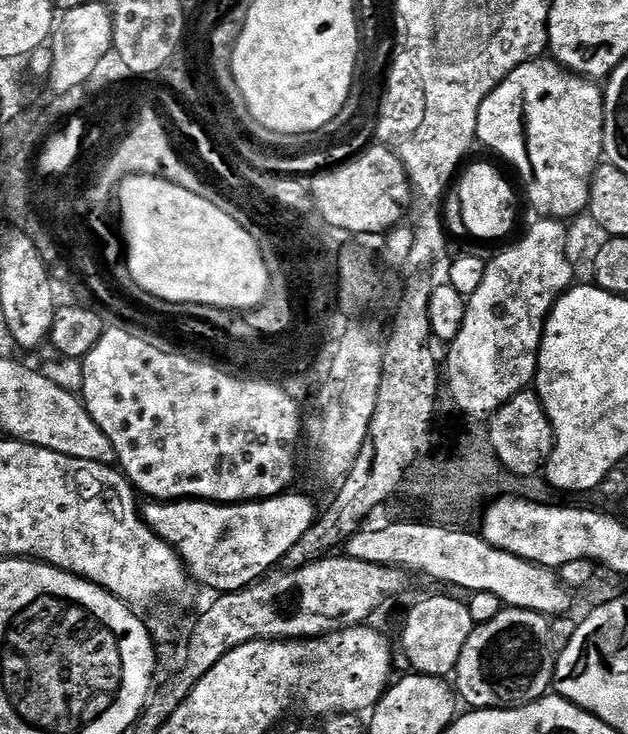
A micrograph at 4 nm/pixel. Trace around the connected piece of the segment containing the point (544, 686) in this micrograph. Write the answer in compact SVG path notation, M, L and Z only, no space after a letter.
M505 607L490 622L475 625L454 671L455 691L472 710L521 708L549 695L556 678L557 655L549 617L525 608Z

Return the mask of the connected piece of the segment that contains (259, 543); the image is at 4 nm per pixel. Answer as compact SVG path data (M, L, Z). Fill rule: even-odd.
M289 490L282 496L272 496L269 500L246 500L243 504L216 504L213 500L157 500L155 498L149 499L147 503L148 505L143 505L142 515L144 521L148 524L148 528L154 530L154 534L158 538L165 540L178 553L181 560L184 561L184 567L188 569L189 577L195 583L197 580L198 583L205 584L208 588L213 588L213 593L216 594L240 592L248 585L255 584L265 574L271 573L281 563L283 557L289 554L290 550L297 545L298 540L316 524L318 517L315 502L308 496L299 496L296 490Z

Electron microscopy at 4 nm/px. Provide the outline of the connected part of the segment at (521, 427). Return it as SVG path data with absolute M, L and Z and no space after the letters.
M532 390L519 392L514 398L510 398L510 402L492 413L487 430L490 442L505 470L513 472L515 476L537 475L547 465L556 441L543 399L539 395L535 396Z

